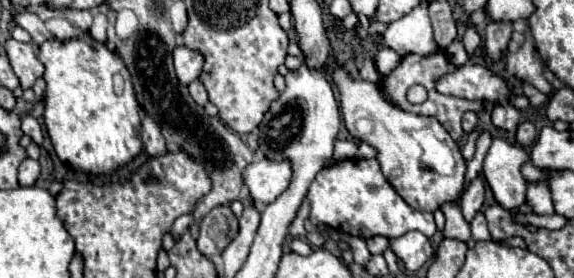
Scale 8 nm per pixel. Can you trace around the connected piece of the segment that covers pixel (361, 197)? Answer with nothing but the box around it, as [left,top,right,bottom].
[307,158,435,238]

